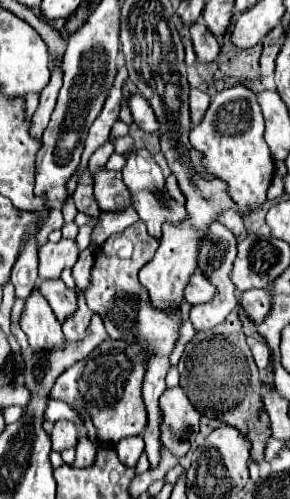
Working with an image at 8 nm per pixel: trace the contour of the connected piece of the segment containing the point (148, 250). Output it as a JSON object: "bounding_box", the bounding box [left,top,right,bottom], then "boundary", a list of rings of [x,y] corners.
{"bounding_box":[85,221,179,465],"boundary":[[[137,221],[129,225],[123,233],[111,235],[95,253],[95,265],[91,269],[89,285],[85,289],[85,299],[91,311],[103,317],[103,323],[107,327],[107,333],[113,339],[135,339],[139,345],[147,347],[151,351],[151,359],[147,363],[147,375],[143,383],[143,401],[147,405],[147,431],[145,431],[145,453],[149,455],[151,465],[159,463],[159,397],[165,391],[165,375],[169,371],[169,353],[175,347],[175,341],[179,337],[179,313],[165,315],[163,311],[151,307],[147,303],[147,291],[139,287],[137,273],[143,265],[147,265],[155,251],[159,241],[151,239],[147,235],[147,229],[143,227],[143,221]]]}

